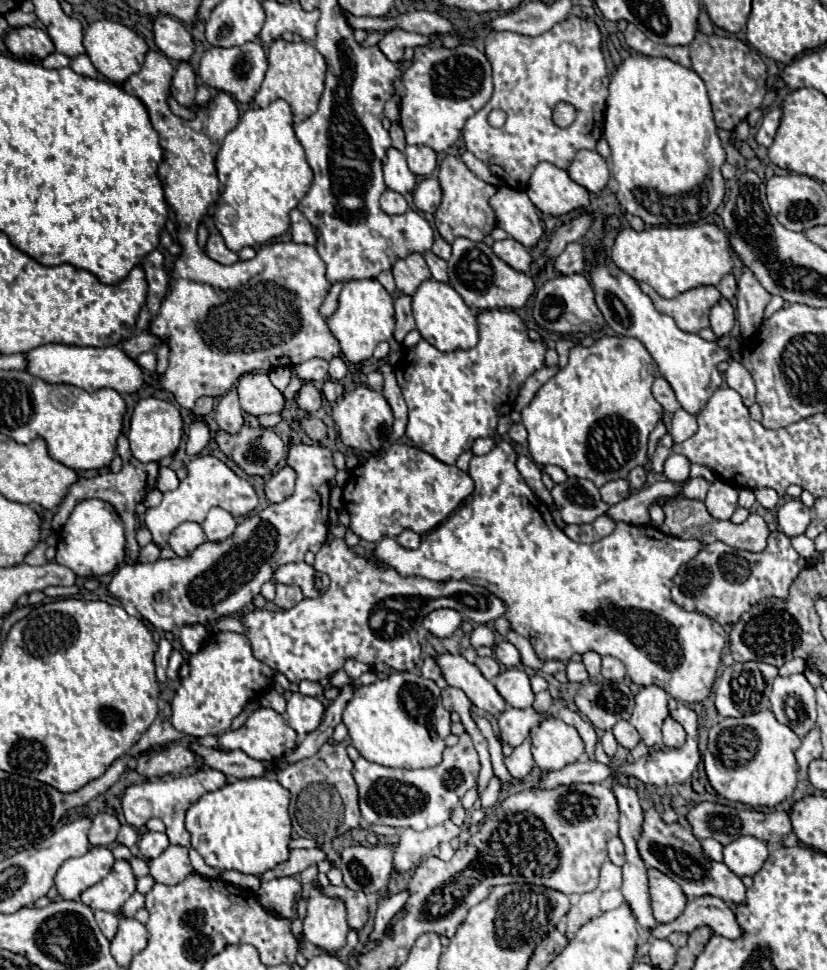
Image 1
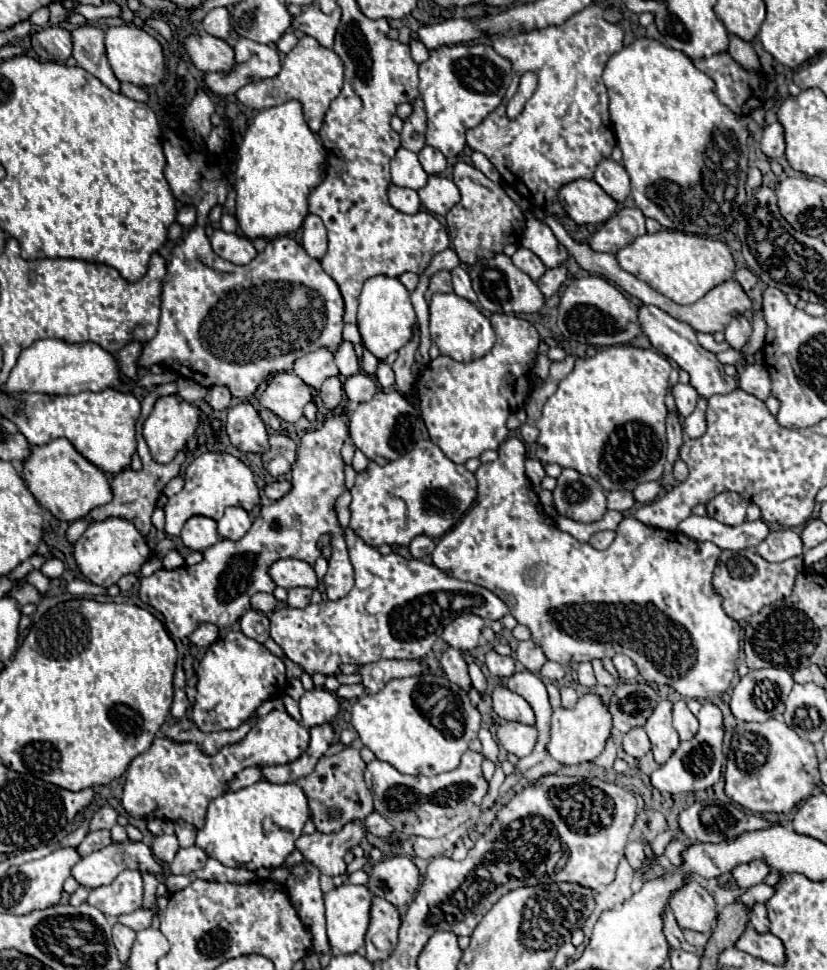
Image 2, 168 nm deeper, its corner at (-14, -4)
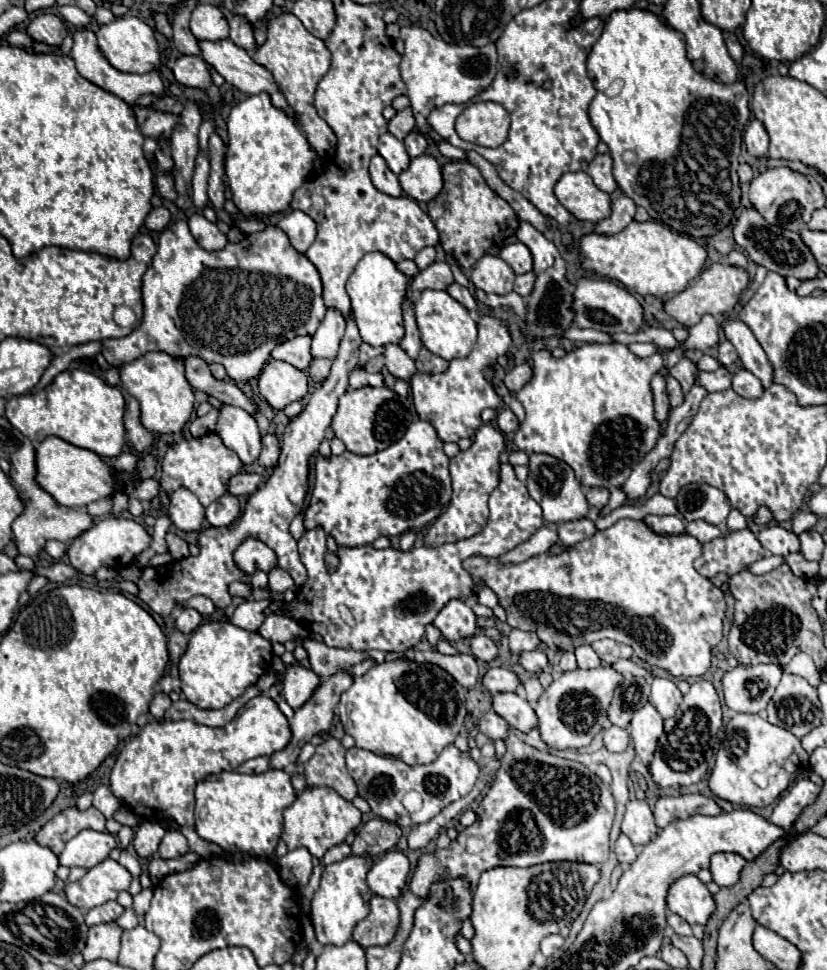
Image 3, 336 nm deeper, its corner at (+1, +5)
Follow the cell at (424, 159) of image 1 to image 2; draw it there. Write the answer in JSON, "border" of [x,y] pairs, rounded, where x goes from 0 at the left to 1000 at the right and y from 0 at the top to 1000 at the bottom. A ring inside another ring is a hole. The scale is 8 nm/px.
{"border":[[[514,151],[504,161],[507,161],[507,167],[509,167],[511,175],[514,175],[516,179],[521,179],[521,181],[533,179],[533,177],[538,175],[538,171],[541,171],[538,161],[536,161],[531,155],[521,153],[521,151]]]}

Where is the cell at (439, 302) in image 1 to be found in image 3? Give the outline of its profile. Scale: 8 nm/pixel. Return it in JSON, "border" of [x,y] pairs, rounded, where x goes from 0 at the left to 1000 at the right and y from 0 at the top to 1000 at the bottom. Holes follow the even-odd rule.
{"border":[[[510,300],[508,308],[501,312],[501,323],[510,345],[510,354],[520,364],[544,372],[551,368],[563,368],[571,362],[571,356],[576,354],[576,333],[568,327],[566,319],[559,316],[551,308],[547,308],[539,300]]]}

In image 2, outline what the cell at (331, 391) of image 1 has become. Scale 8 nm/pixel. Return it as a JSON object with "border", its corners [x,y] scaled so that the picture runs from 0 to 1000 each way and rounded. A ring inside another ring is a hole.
{"border":[[[429,386],[429,388],[420,390],[417,396],[415,396],[415,400],[417,400],[417,406],[420,406],[422,414],[427,414],[427,416],[449,412],[451,406],[456,404],[453,392],[446,390],[446,388],[441,388],[441,386]]]}

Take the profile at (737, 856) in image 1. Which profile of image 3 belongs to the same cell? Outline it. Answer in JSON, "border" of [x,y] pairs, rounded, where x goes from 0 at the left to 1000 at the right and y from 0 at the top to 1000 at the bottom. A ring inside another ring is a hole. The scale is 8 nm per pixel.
{"border":[[[863,879],[859,884],[859,900],[866,912],[883,914],[895,906],[895,898],[900,896],[902,886],[890,879]]]}

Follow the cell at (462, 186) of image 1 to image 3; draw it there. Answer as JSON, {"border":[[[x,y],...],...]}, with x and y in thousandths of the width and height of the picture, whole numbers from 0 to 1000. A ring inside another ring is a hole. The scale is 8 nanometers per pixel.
{"border":[[[544,166],[534,172],[534,180],[537,180],[534,201],[527,203],[527,209],[518,209],[518,222],[522,224],[532,240],[532,253],[537,255],[537,259],[549,261],[549,265],[561,277],[571,277],[576,267],[580,267],[588,261],[588,257],[597,253],[605,255],[614,244],[624,240],[626,224],[619,218],[619,213],[588,191],[585,182],[571,168]]]}

